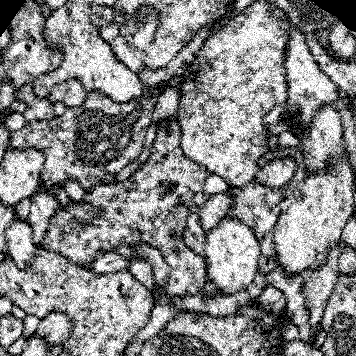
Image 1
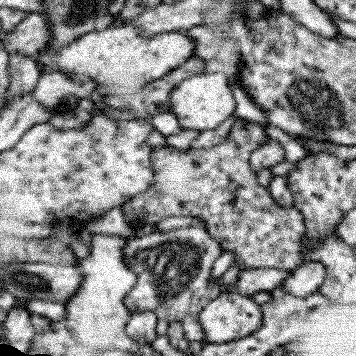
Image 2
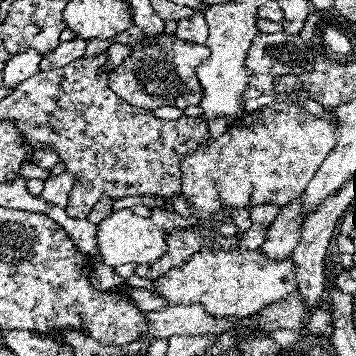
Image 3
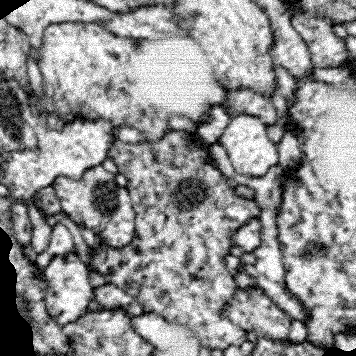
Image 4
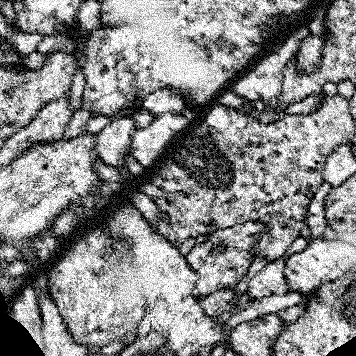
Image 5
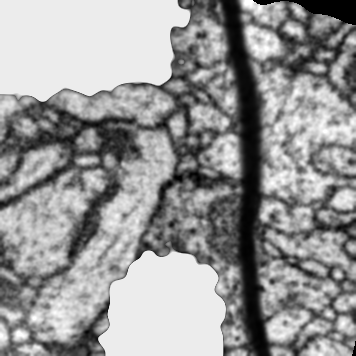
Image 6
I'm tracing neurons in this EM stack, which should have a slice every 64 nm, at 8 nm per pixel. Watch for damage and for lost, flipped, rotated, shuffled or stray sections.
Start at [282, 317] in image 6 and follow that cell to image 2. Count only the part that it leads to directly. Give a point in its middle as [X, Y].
[302, 282]

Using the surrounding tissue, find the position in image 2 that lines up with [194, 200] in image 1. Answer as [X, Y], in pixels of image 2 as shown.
[186, 152]

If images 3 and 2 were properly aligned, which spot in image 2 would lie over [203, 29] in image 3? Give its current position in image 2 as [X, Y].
[127, 326]

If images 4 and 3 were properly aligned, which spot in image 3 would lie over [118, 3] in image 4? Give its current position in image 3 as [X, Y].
[323, 203]

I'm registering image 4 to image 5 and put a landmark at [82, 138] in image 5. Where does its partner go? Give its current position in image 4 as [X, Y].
[261, 71]

